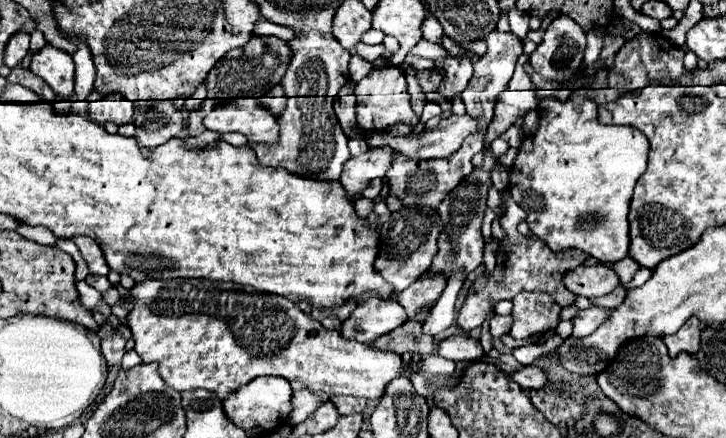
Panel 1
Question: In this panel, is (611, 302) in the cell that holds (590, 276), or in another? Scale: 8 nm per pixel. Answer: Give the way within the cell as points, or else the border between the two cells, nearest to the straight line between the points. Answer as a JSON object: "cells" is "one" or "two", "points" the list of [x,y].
{"cells":"two","points":[[590,300],[594,299],[594,297],[608,295],[608,293],[611,293],[616,287],[618,287],[618,285],[621,285]]}

